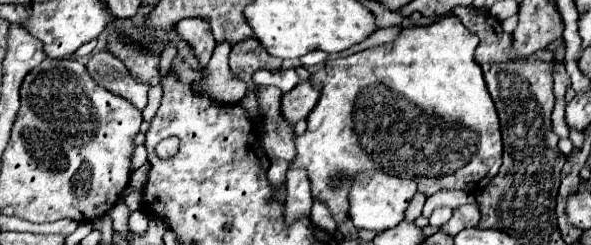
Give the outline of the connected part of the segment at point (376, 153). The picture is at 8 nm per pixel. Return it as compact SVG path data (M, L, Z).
M449 16L443 18L435 24L429 26L421 26L421 28L403 28L399 38L389 44L387 48L369 48L363 50L359 54L347 56L347 58L337 58L337 60L329 60L325 62L325 80L321 86L321 96L317 106L313 108L313 112L307 118L307 132L303 136L295 138L295 148L297 148L297 156L293 162L289 162L289 168L303 168L307 172L307 178L311 182L311 194L317 202L325 204L337 226L341 226L347 216L349 216L349 190L351 184L355 180L355 176L359 172L367 172L367 170L381 170L387 172L391 176L399 176L399 178L407 178L407 180L415 180L419 186L419 192L425 192L427 196L439 192L439 190L463 190L463 192L471 192L471 186L479 186L481 182L487 182L489 178L495 178L501 166L501 156L503 156L503 142L501 142L501 130L499 130L499 116L495 112L494 102L489 96L487 86L485 86L485 78L483 78L483 70L481 66L475 62L475 50L479 46L479 38L469 32L461 20L457 16Z

